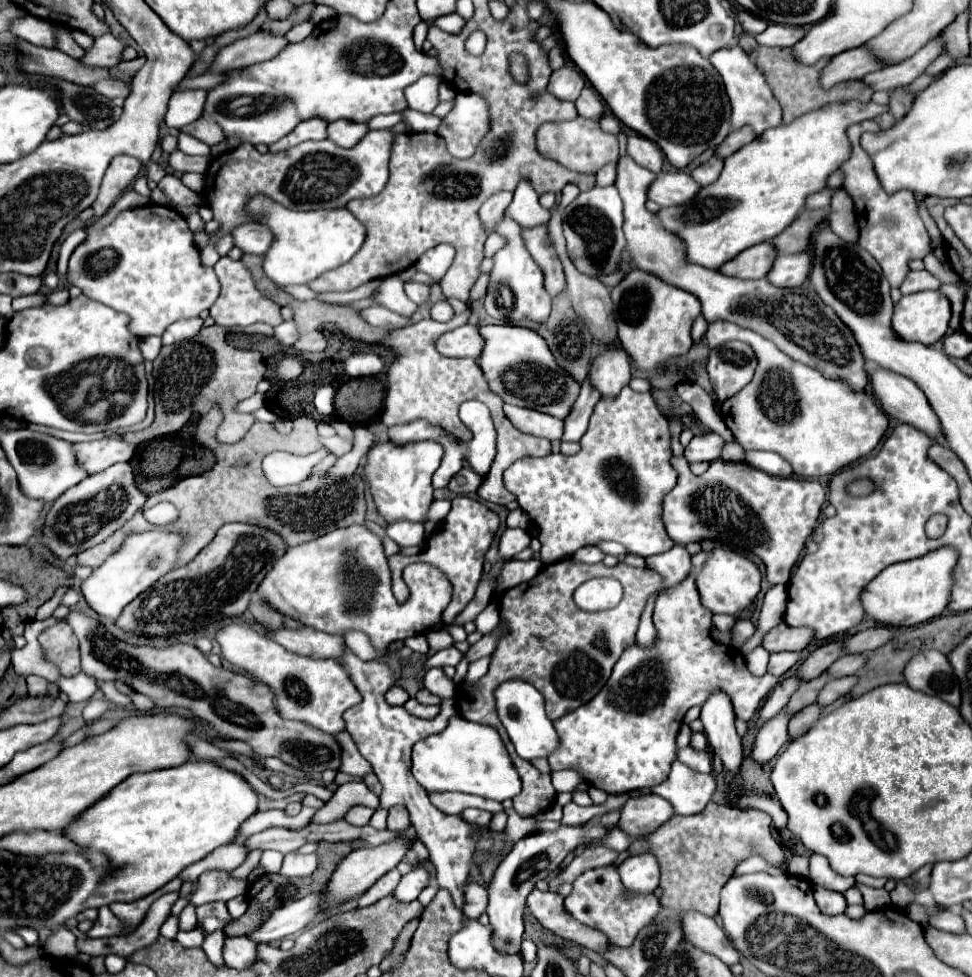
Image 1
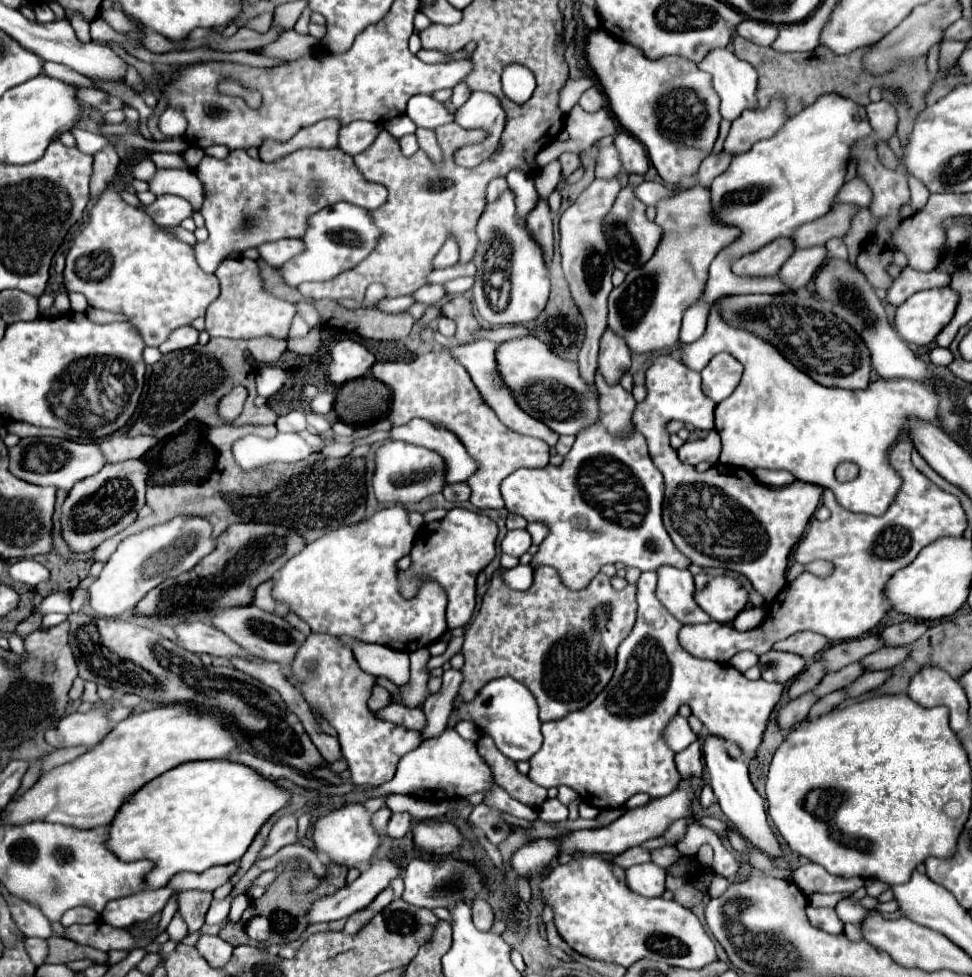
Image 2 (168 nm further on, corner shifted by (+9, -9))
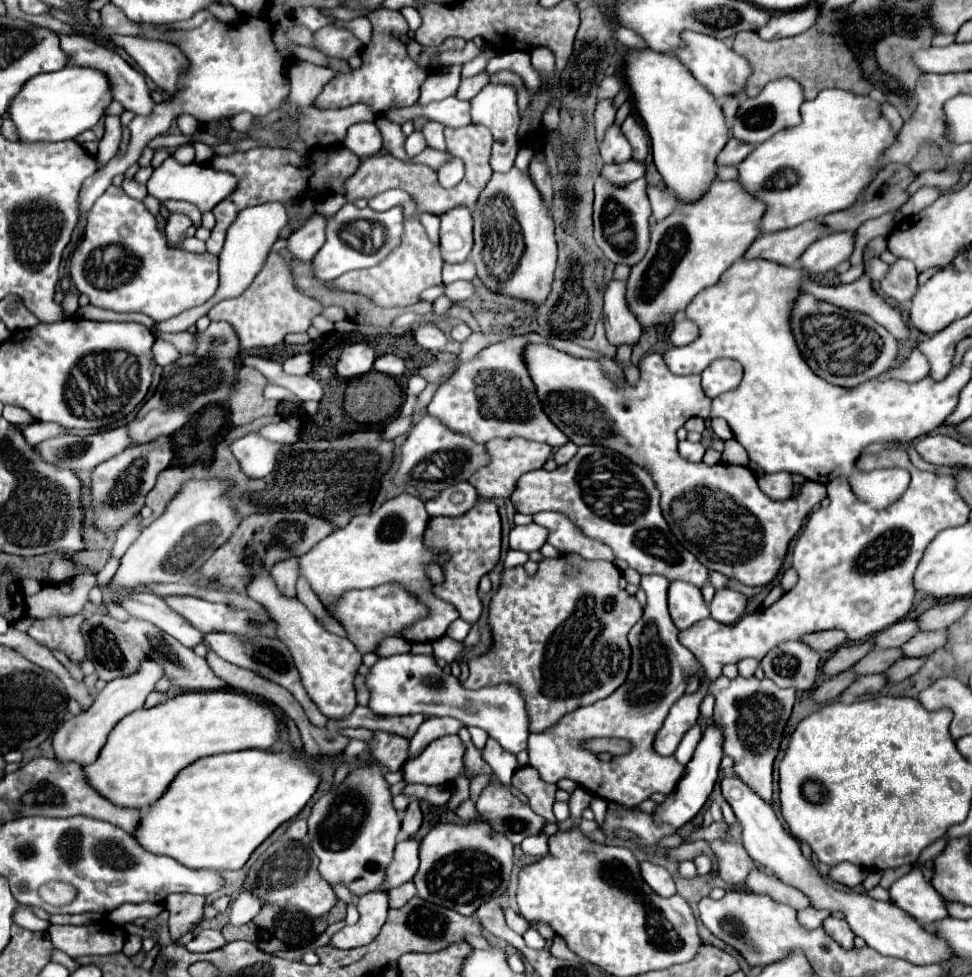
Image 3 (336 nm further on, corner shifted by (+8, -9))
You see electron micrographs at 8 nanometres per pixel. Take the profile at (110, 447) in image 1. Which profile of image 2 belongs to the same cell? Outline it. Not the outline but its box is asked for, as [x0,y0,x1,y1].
[102,433,158,463]

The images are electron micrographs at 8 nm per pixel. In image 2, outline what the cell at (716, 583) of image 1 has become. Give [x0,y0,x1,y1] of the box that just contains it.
[696,577,748,623]

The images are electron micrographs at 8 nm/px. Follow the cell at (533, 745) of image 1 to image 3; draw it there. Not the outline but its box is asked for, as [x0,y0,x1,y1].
[367,655,529,755]

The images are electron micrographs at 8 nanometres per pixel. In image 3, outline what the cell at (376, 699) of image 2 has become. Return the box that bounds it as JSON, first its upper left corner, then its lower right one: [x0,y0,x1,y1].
[354,674,369,705]

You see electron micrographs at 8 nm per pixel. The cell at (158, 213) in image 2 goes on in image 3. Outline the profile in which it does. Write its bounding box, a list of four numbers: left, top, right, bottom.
[165,213,191,245]

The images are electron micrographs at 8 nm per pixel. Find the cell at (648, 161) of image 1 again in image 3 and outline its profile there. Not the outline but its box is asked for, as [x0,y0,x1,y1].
[621,115,649,161]

